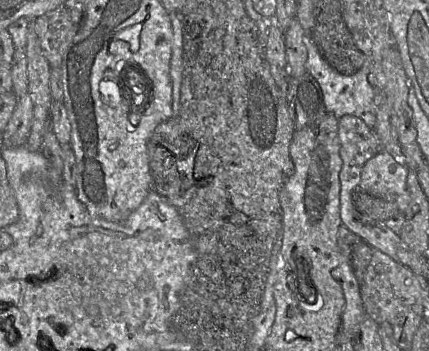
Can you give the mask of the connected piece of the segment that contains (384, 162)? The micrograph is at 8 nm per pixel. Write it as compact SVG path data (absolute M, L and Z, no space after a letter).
M381 150L365 163L359 188L396 204L399 213L403 214L411 199L407 187L408 172L409 167L398 157L398 152Z

